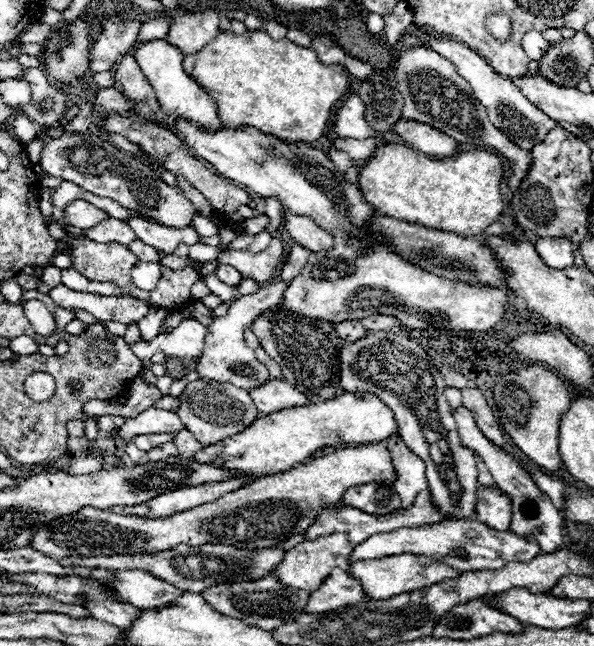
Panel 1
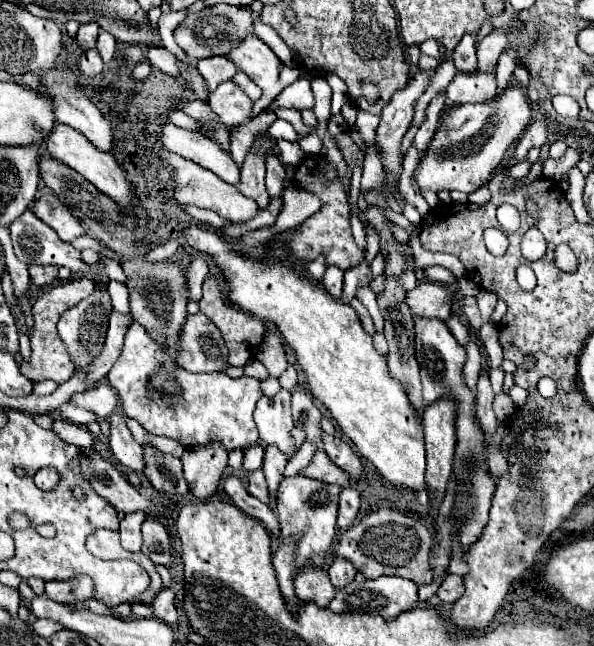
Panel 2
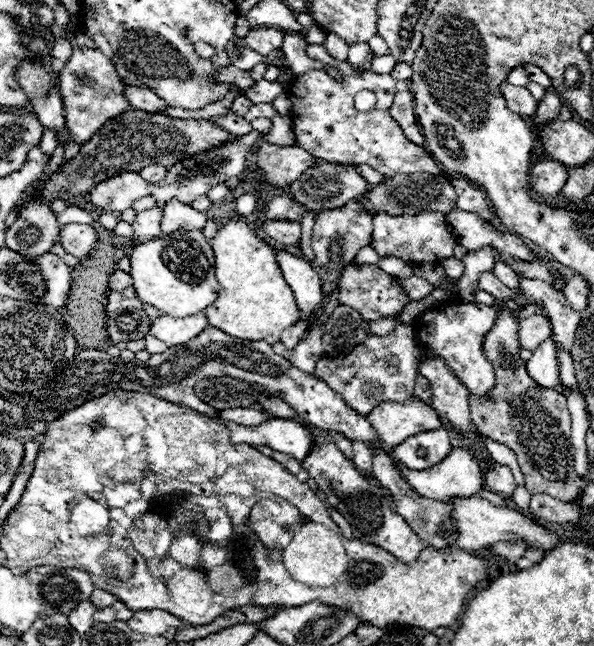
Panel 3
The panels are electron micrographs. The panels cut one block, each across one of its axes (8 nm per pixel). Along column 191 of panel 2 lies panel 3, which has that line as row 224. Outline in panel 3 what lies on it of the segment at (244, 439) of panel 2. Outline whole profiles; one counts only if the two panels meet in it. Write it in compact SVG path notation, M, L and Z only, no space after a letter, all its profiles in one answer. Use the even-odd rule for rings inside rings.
M382 212L372 220L372 248L378 256L394 256L408 264L428 264L452 258L454 246L456 240L446 226L444 214L440 212L422 212L418 216L388 216Z

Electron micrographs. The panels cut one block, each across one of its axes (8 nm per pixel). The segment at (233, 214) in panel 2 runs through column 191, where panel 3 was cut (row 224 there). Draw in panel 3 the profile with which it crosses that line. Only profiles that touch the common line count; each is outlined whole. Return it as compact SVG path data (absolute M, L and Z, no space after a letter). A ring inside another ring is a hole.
M170 200L162 208L162 232L164 234L176 232L176 230L192 230L192 228L202 230L204 224L206 224L206 214L178 200Z

